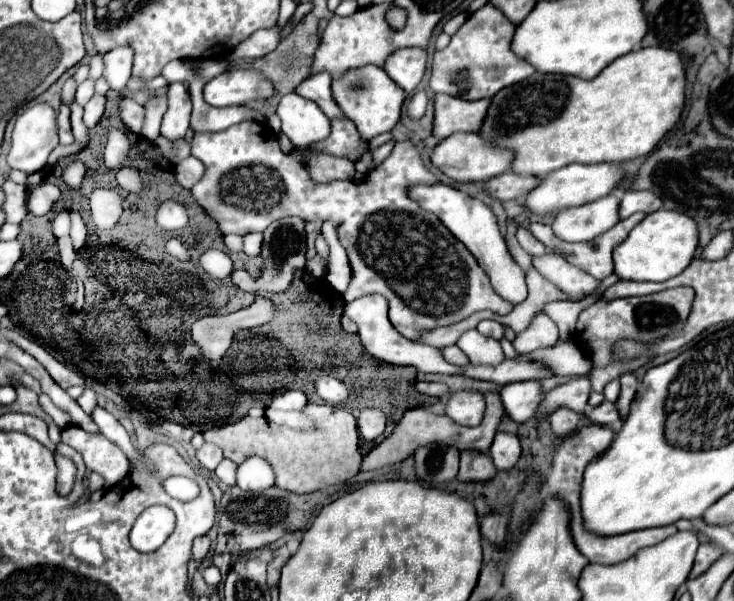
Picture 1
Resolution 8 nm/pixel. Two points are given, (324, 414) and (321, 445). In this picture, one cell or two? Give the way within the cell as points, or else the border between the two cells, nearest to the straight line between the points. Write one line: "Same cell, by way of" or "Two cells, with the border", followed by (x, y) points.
Same cell, by way of (329, 430)

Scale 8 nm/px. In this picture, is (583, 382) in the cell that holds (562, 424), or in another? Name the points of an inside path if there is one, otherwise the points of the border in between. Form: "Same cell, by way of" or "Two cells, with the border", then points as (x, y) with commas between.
Two cells, with the border (550, 412), (554, 412), (558, 407), (564, 406), (573, 409), (574, 411), (576, 411), (576, 413), (579, 413), (581, 416)

